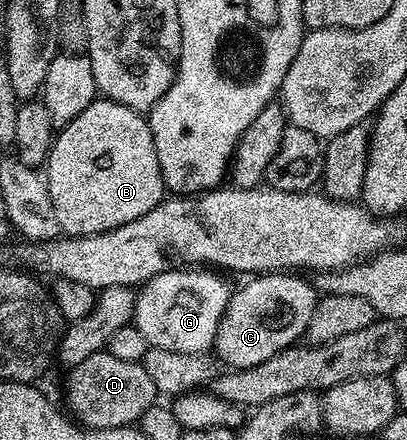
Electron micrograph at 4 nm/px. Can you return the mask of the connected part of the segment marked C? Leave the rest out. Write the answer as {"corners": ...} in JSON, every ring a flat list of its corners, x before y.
{"corners":[[287,270,255,274,244,279,247,281,232,291,229,306,225,306,225,314,221,318,221,326,217,326,217,338,213,345,214,355,222,363,224,360,228,369,249,369,259,366,263,362,268,362,279,351,285,351,304,339,316,307,317,289,310,279,302,280,299,276,302,275,292,274]]}

